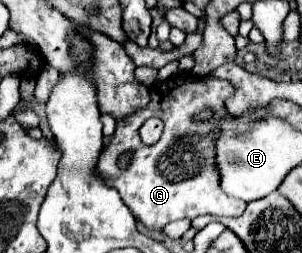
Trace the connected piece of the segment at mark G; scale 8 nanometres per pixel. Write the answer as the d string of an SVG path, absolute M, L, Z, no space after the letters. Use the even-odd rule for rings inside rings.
M191 75L171 77L169 81L159 81L151 87L153 103L141 113L133 113L125 125L117 125L111 143L103 149L97 169L107 181L115 187L131 209L131 213L147 229L163 229L167 223L199 215L241 215L245 211L245 201L225 197L219 187L217 169L213 165L213 133L219 117L227 115L225 99L233 93L233 87L227 81L205 81ZM203 109L213 109L217 117L213 121L193 121ZM149 117L159 117L163 121L163 135L155 145L145 145L139 137L139 127ZM131 151L131 163L121 169L117 165L123 153Z

